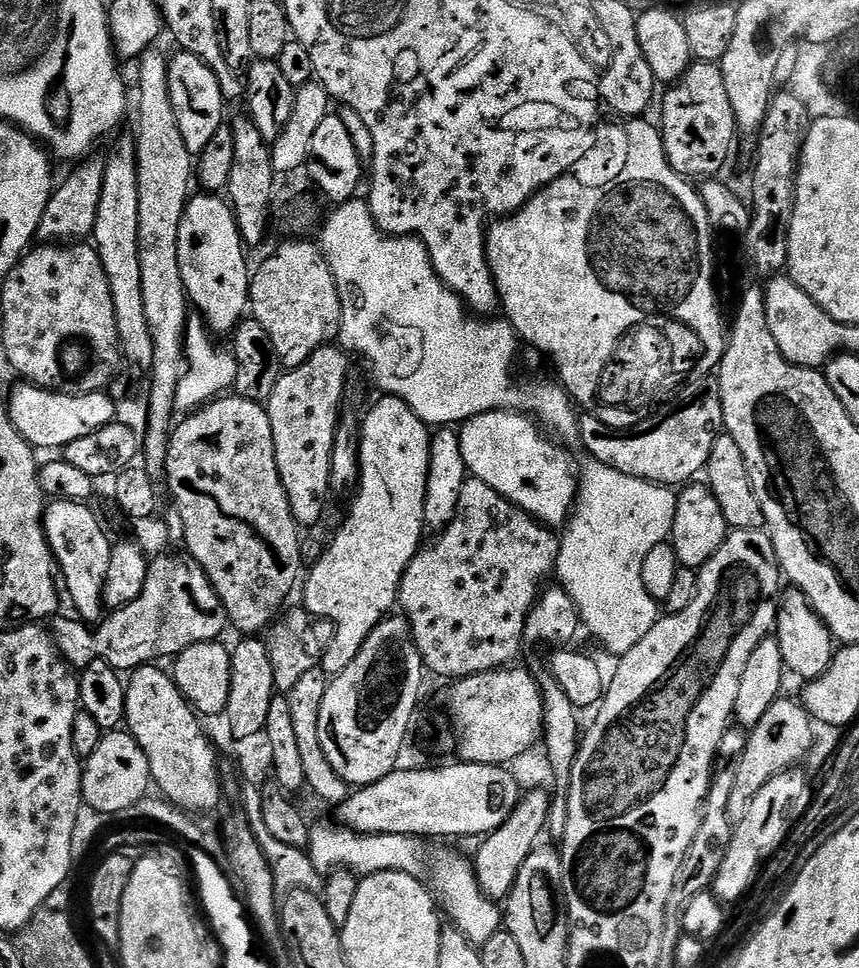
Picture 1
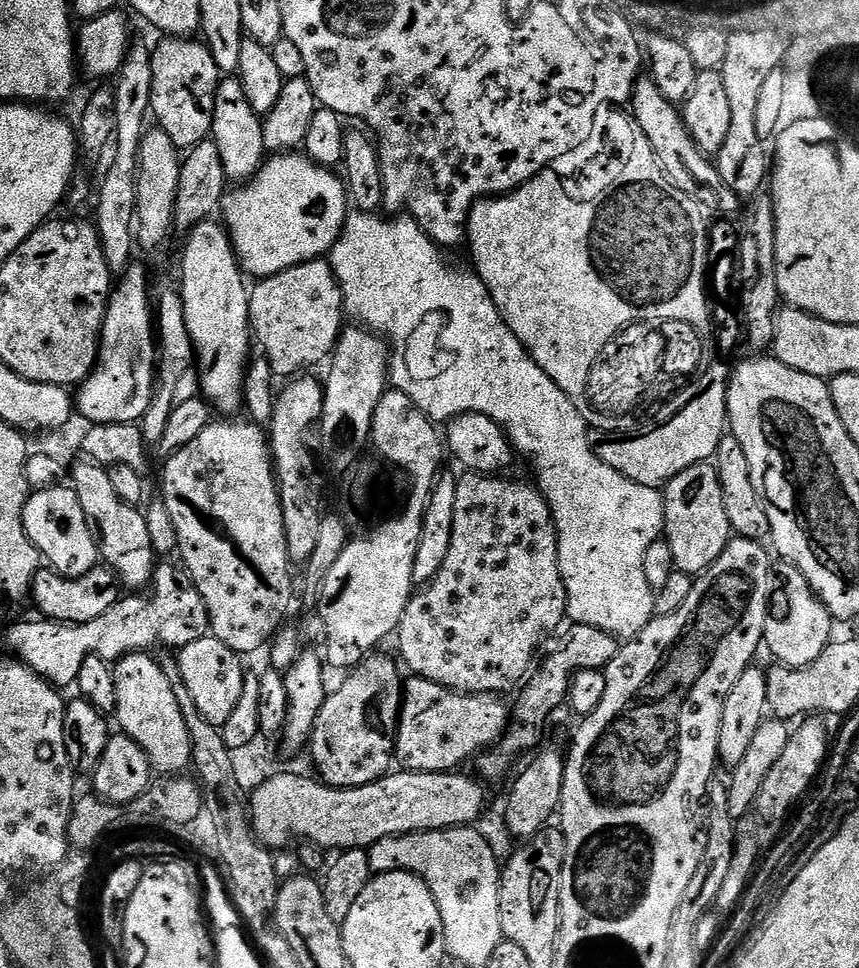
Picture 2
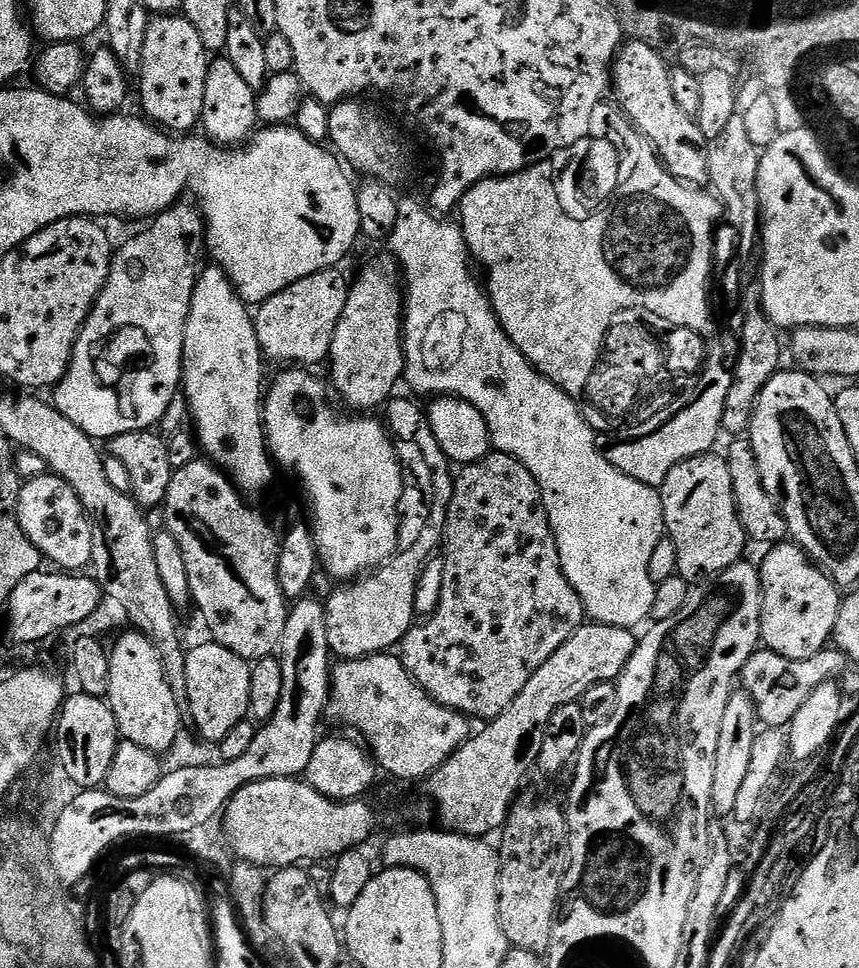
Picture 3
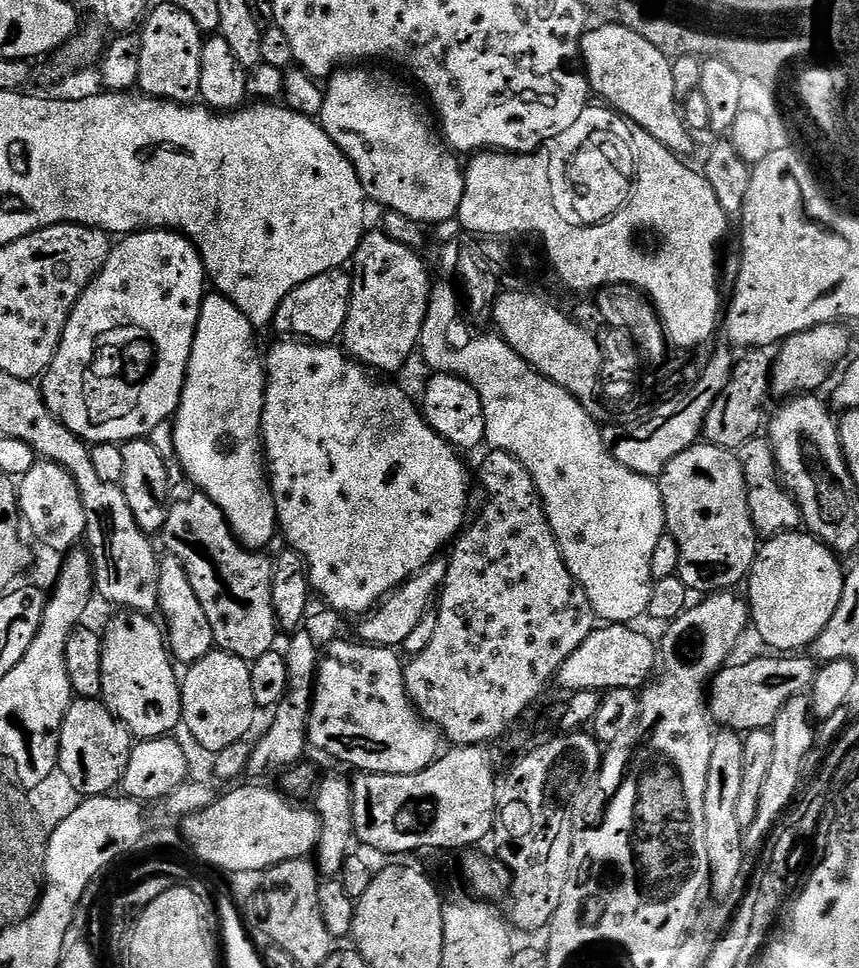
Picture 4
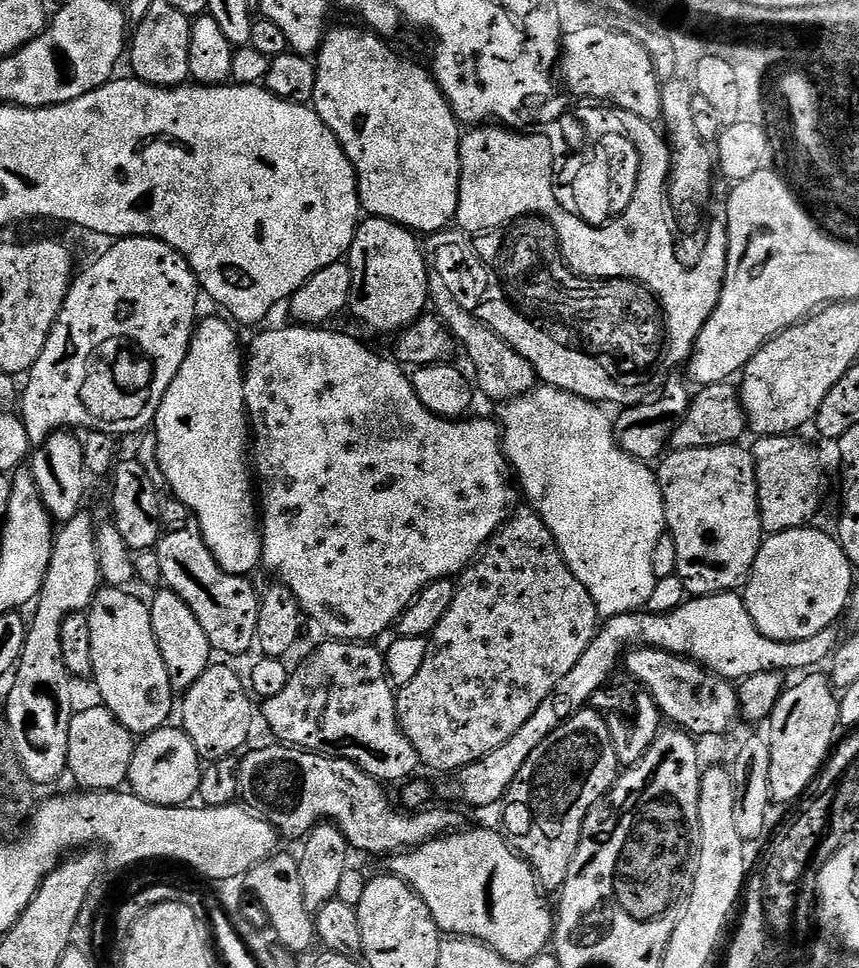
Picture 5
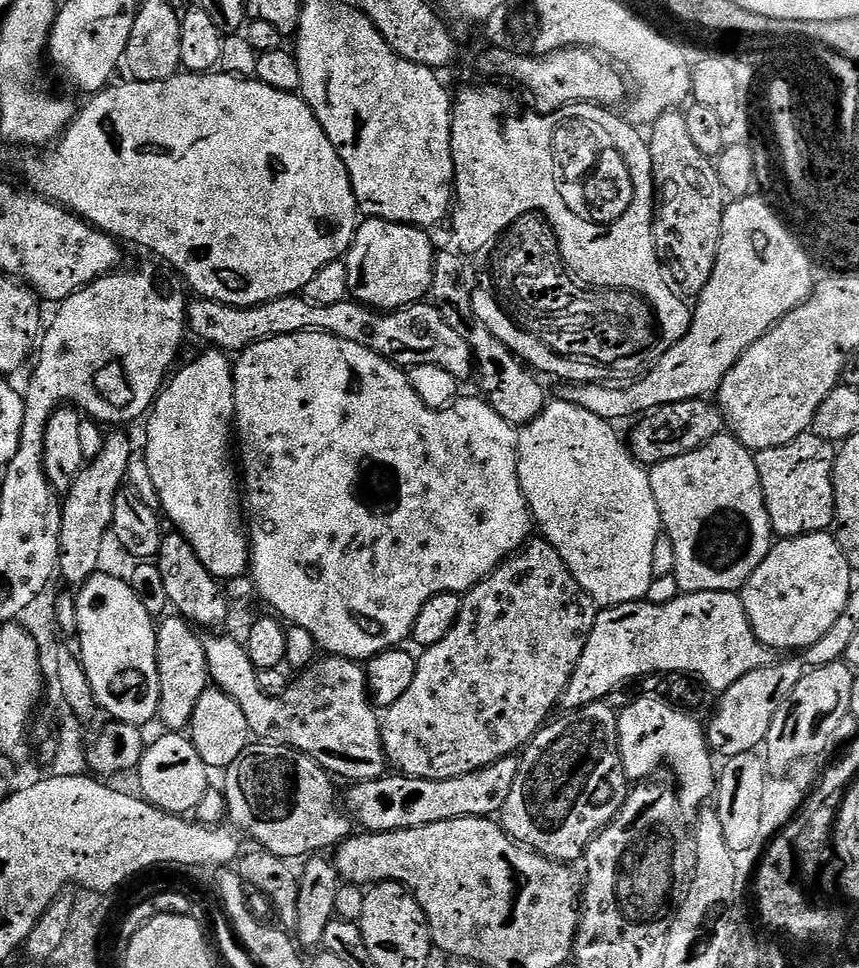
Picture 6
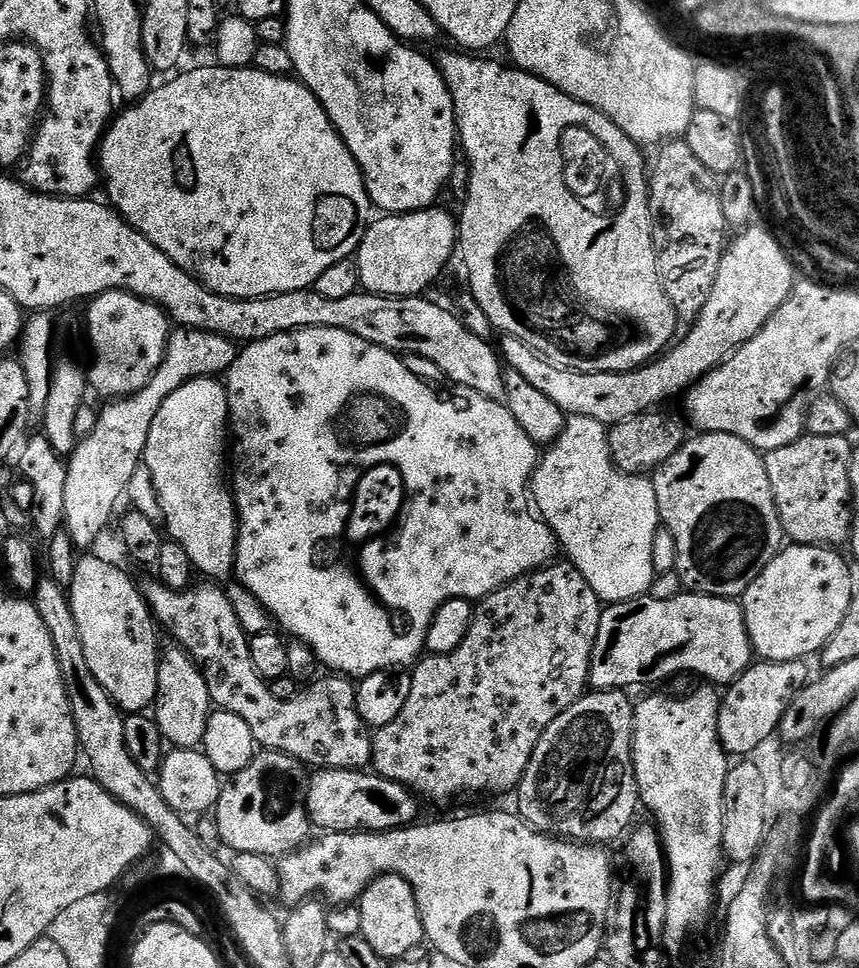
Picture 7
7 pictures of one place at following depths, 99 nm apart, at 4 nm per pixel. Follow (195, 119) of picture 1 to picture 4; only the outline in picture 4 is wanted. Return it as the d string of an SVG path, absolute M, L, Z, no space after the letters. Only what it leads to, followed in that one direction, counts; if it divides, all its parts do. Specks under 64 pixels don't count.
M164 2L151 9L142 21L139 29L141 36L141 57L138 63L137 85L145 96L153 96L155 100L169 100L175 104L192 106L200 100L200 83L202 82L202 46L205 37L200 27L190 19L190 14L178 10L171 2Z

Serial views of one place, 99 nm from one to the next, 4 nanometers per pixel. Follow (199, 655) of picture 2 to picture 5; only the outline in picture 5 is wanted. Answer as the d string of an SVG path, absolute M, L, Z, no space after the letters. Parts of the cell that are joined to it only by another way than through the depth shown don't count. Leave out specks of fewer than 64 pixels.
M219 662L209 664L202 678L198 678L198 682L194 682L194 686L190 686L187 692L183 693L181 700L184 701L181 704L179 701L178 716L180 712L184 719L184 732L190 742L194 742L201 758L211 762L224 757L235 757L245 747L243 744L252 732L251 699L253 700L253 697L246 687L245 677L240 677L234 669Z

